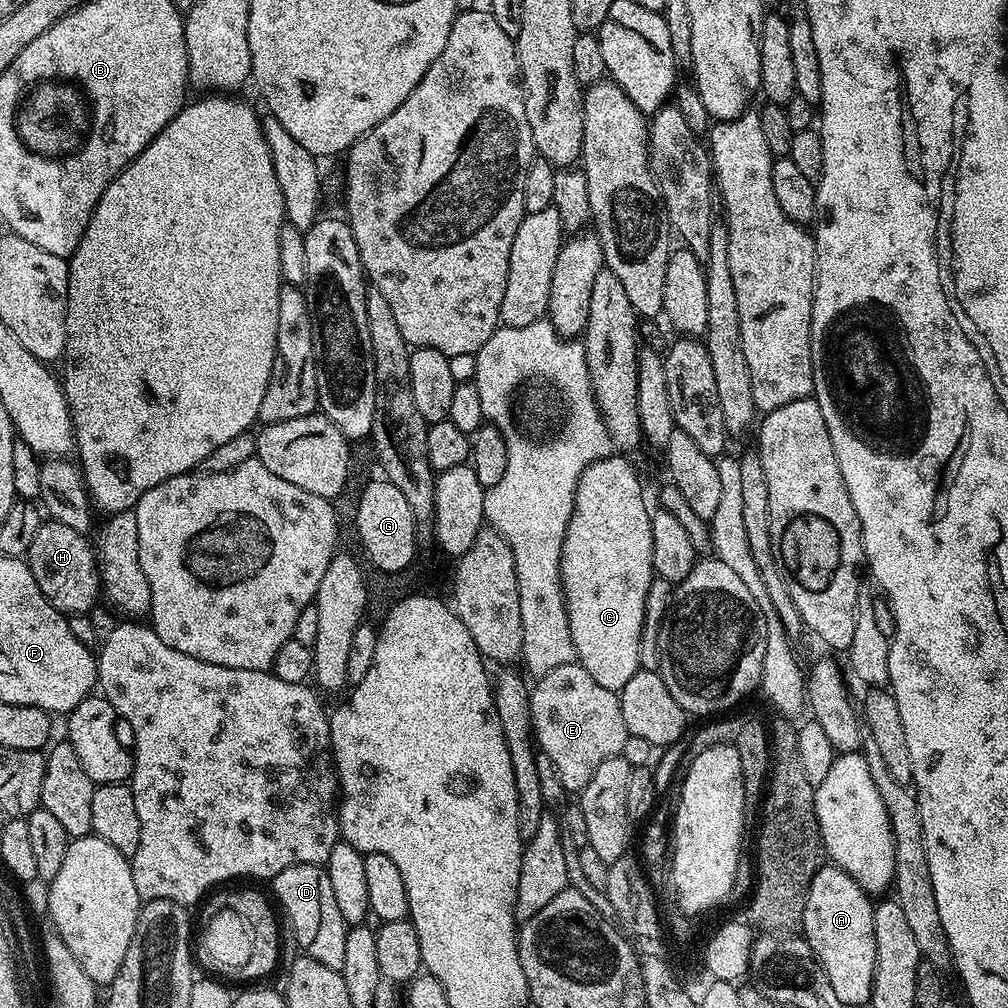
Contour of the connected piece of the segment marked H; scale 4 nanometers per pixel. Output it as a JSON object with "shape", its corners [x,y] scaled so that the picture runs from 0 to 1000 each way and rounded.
{"shape":[[[49,515],[41,519],[34,538],[26,553],[28,564],[38,577],[38,585],[52,598],[59,607],[64,609],[87,609],[92,605],[95,594],[101,591],[99,566],[95,563],[95,549],[88,533],[77,526],[71,526],[61,518]]]}

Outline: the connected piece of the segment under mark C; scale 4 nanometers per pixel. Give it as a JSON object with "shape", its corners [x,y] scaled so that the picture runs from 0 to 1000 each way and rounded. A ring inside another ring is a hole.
{"shape":[[[608,450],[589,458],[577,470],[577,474],[571,480],[571,501],[567,507],[563,524],[560,527],[558,550],[556,551],[556,580],[560,586],[560,600],[563,610],[565,633],[569,637],[569,645],[571,646],[571,655],[585,668],[585,673],[589,673],[589,677],[601,681],[601,685],[609,688],[614,688],[615,684],[621,681],[621,677],[628,673],[632,664],[635,663],[635,630],[641,616],[639,606],[643,603],[643,586],[647,583],[647,575],[649,576],[647,563],[649,539],[646,534],[645,501],[643,502],[642,498],[639,497],[639,484],[635,481],[635,472],[631,469],[630,462],[623,456],[626,455],[622,451]]]}

